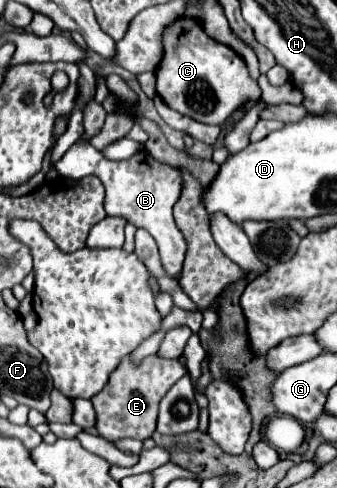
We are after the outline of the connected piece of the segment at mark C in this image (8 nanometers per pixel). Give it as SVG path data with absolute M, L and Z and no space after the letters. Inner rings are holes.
M179 17L165 29L163 59L155 69L155 77L157 93L171 109L207 125L223 125L241 105L247 101L255 103L261 97L261 89L251 79L245 59L229 45L211 39L197 19Z

